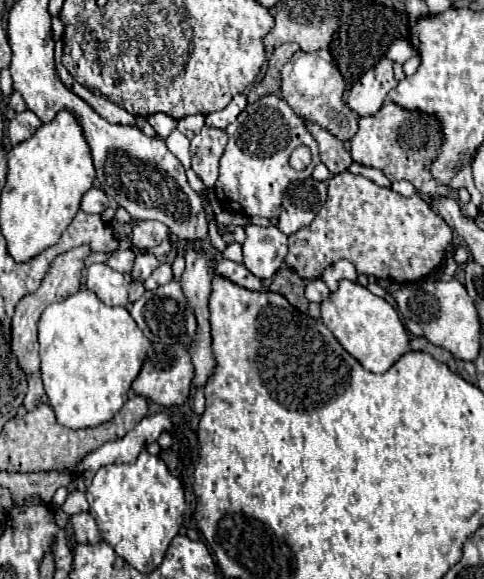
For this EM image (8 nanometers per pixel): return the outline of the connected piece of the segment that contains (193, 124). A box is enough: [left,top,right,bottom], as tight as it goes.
[177,116,205,134]

